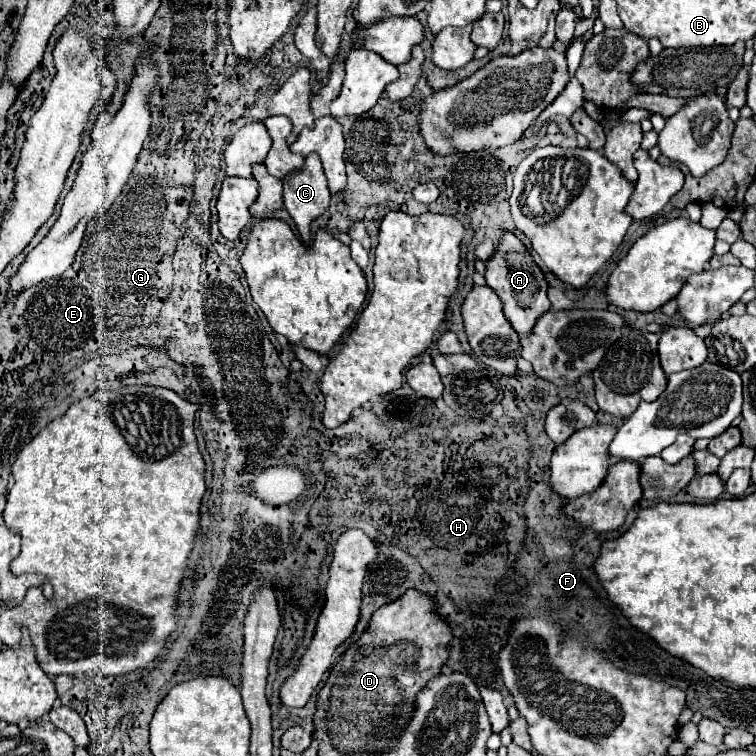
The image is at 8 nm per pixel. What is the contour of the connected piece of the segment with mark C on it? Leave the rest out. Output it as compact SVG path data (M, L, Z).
M318 154L306 158L302 170L284 178L284 208L292 216L304 242L310 240L310 226L330 206L330 192Z

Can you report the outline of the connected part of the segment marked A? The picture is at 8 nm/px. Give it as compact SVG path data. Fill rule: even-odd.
M506 232L500 240L500 248L498 252L488 260L486 264L486 274L484 274L488 286L498 294L498 298L502 300L502 308L504 308L504 316L506 320L512 324L512 328L518 332L520 338L530 336L530 330L534 328L536 320L550 310L550 302L546 296L546 280L542 276L542 270L536 266L536 262L532 260L532 256L526 252L526 248L522 246L522 242Z

